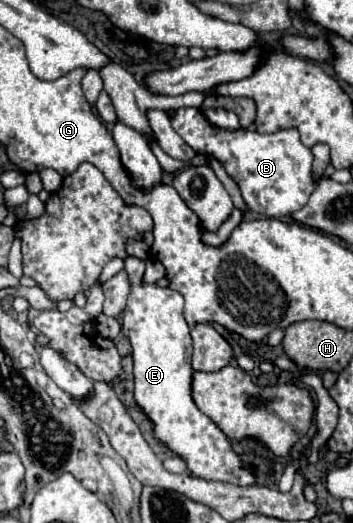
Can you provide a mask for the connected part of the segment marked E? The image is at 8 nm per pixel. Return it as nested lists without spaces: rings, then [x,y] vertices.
[[[128,256],[126,272],[132,290],[122,316],[122,332],[132,344],[136,406],[152,422],[154,436],[186,462],[192,476],[214,482],[230,482],[244,488],[252,486],[256,482],[254,472],[242,464],[228,436],[206,414],[202,414],[192,400],[192,338],[182,316],[182,296],[156,284],[144,286],[144,260],[140,258]]]

